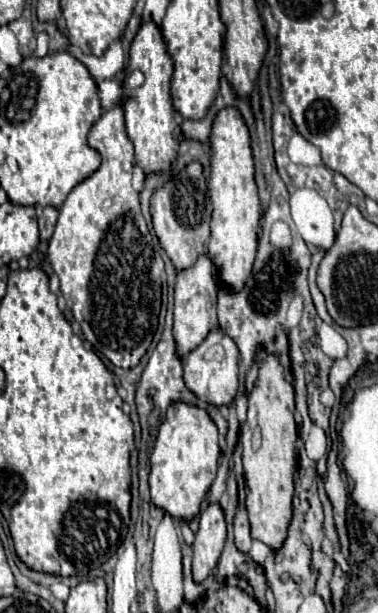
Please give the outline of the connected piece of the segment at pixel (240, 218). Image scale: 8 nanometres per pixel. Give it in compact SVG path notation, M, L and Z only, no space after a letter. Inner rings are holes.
M228 106L222 108L212 124L210 132L210 150L212 150L212 166L210 166L210 200L212 200L212 240L208 244L208 254L212 256L216 268L220 270L220 280L232 288L240 290L246 278L252 272L254 256L256 256L256 230L262 214L262 204L258 196L258 186L254 180L254 154L252 154L252 138L250 130L242 118L242 114Z

